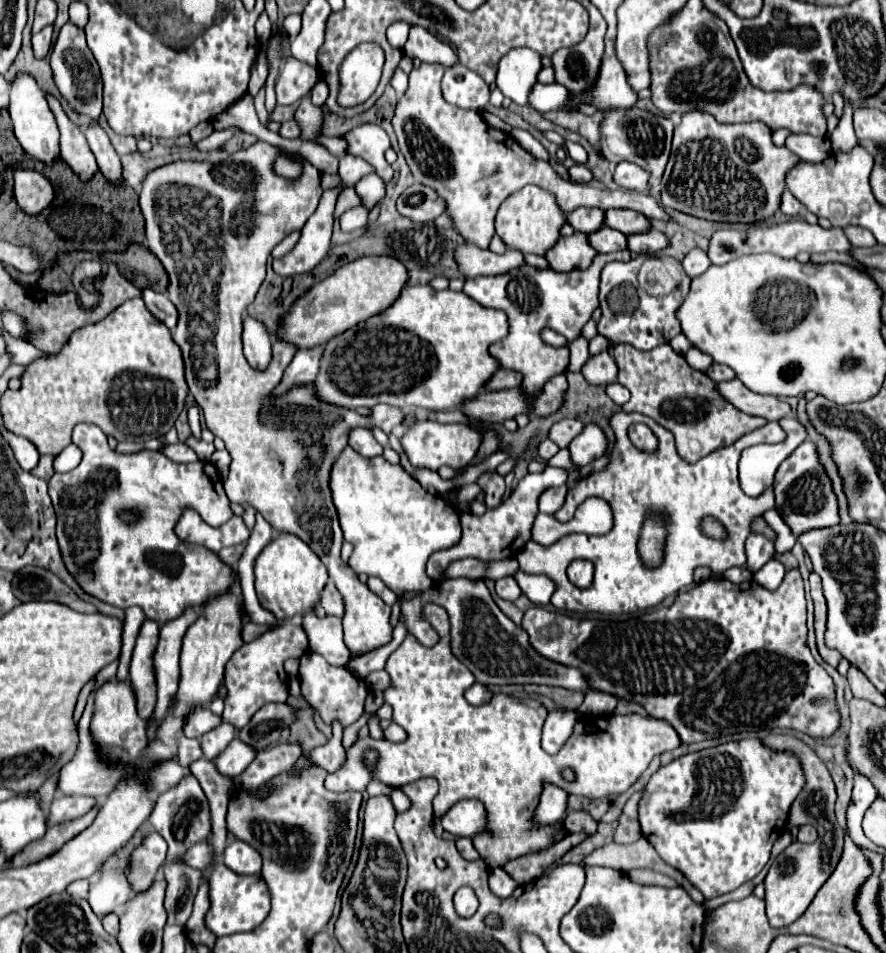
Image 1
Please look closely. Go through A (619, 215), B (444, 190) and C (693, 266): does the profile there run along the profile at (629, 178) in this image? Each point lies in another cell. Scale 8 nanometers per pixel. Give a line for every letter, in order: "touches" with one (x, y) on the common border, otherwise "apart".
A: apart
B: touches (631, 190)
C: apart

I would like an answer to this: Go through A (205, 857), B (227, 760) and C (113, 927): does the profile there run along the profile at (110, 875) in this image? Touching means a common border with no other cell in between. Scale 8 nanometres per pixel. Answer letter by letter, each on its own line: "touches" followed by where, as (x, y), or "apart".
A: apart
B: apart
C: touches (109, 913)

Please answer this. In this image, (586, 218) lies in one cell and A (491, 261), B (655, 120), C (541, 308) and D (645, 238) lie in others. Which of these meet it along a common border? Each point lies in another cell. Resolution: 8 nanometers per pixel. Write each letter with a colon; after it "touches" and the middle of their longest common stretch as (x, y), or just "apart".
A: apart
B: apart
C: apart
D: apart

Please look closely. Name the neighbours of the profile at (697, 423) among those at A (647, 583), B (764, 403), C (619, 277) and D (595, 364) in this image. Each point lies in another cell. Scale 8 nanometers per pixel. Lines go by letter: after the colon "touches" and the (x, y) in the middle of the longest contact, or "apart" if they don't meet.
A: touches (674, 436)
B: touches (737, 407)
C: touches (638, 348)
D: touches (615, 364)

